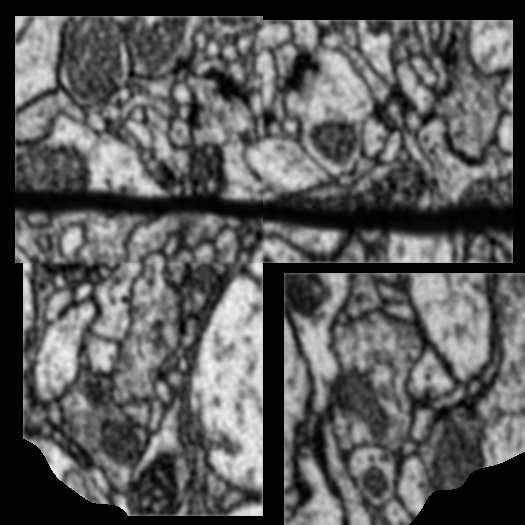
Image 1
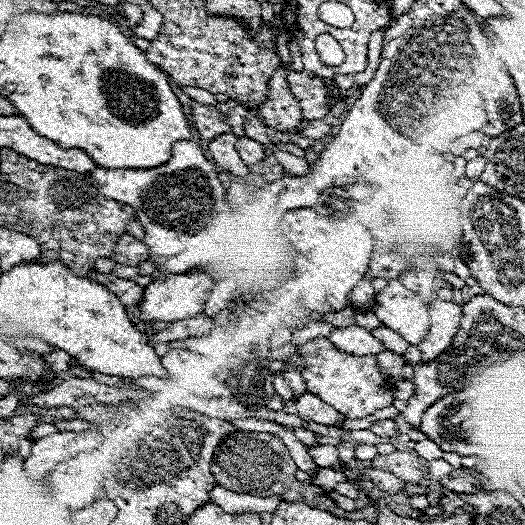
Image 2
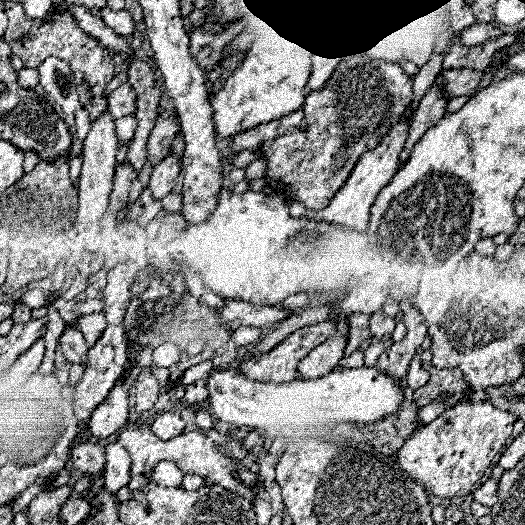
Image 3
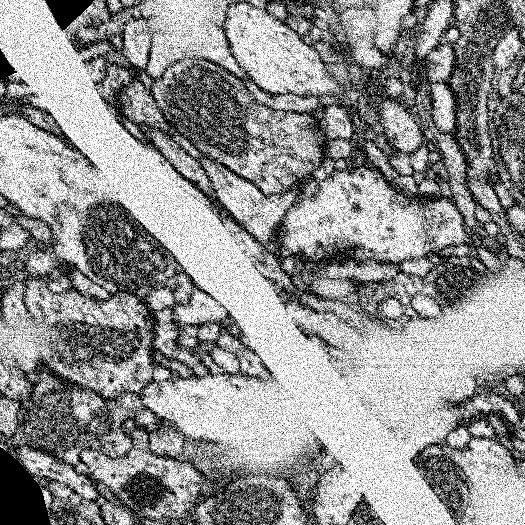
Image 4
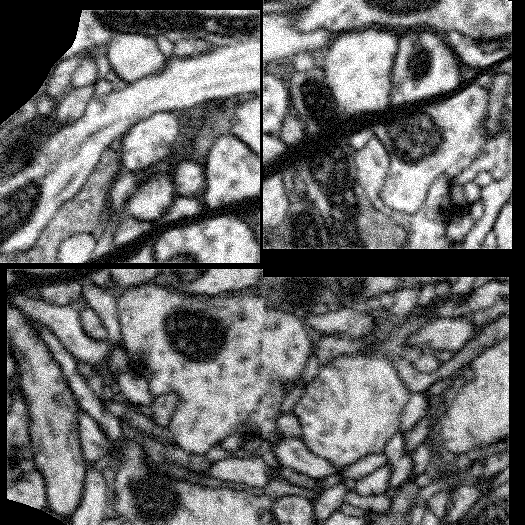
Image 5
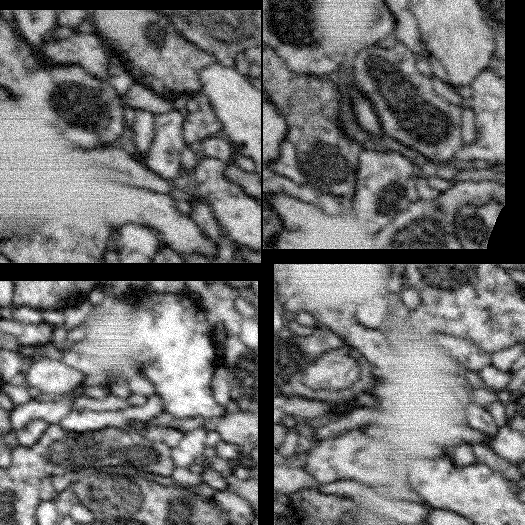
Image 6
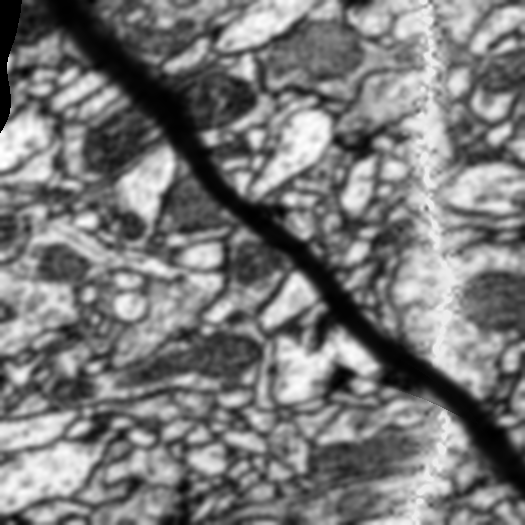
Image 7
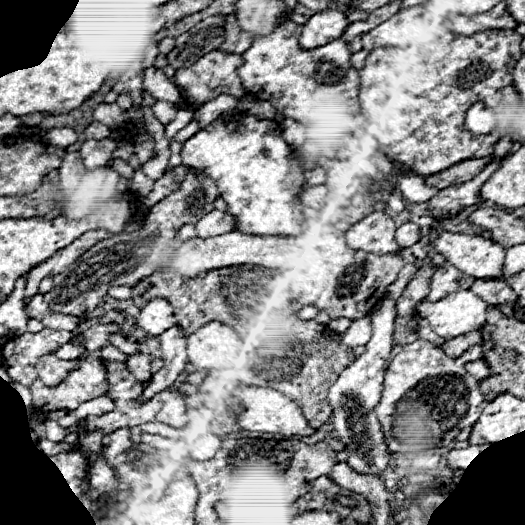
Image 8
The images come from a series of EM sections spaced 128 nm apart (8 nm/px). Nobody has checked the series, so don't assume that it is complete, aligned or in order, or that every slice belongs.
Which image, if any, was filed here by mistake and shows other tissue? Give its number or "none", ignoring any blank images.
5

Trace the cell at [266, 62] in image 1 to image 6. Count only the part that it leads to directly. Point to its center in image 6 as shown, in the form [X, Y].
[370, 313]

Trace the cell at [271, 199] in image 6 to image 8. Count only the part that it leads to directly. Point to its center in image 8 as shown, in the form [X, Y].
[212, 344]

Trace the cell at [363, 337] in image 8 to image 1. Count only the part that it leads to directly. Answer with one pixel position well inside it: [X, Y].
[275, 162]

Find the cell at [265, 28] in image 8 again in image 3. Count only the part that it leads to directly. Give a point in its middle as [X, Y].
[56, 34]

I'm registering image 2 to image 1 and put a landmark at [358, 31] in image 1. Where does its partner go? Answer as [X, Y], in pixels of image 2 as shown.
[396, 436]

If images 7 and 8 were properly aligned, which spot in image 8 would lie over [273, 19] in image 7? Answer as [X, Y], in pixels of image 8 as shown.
[510, 425]

